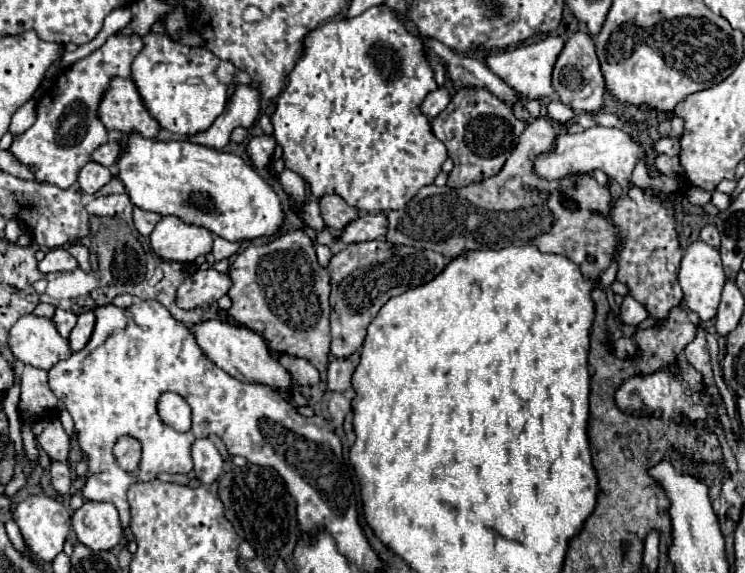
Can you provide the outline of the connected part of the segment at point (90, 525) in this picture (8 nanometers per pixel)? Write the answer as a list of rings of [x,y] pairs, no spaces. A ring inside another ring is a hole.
[[[84,501],[84,505],[72,513],[72,529],[78,541],[92,551],[112,549],[122,539],[118,511],[112,503]]]

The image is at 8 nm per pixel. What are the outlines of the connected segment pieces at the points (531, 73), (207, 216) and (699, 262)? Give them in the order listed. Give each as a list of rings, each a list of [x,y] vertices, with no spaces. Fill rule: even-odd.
[[[548,35],[540,43],[520,45],[520,47],[514,47],[514,49],[492,53],[492,55],[486,57],[486,65],[500,79],[504,79],[514,91],[522,93],[528,99],[542,99],[542,97],[550,97],[554,93],[552,69],[554,69],[554,63],[556,63],[562,49],[564,49],[564,39],[560,35]]]
[[[138,133],[126,137],[126,149],[116,165],[136,207],[158,215],[176,215],[228,241],[272,237],[282,229],[284,211],[276,191],[242,157],[190,141],[158,143]]]
[[[696,241],[692,243],[684,257],[682,257],[682,265],[680,265],[680,285],[682,285],[683,300],[690,311],[698,313],[702,321],[710,321],[716,315],[716,309],[720,305],[720,293],[724,287],[724,271],[722,271],[722,261],[720,261],[720,253],[706,245],[704,241]]]

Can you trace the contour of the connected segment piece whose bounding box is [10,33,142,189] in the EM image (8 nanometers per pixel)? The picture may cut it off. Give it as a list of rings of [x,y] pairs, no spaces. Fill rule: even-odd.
[[[110,35],[98,51],[66,67],[52,83],[50,93],[38,101],[36,123],[26,133],[16,135],[10,149],[16,159],[34,171],[38,181],[52,183],[60,189],[76,185],[78,173],[90,161],[90,155],[108,141],[108,129],[98,117],[98,105],[114,77],[130,79],[132,61],[140,51],[140,35]]]

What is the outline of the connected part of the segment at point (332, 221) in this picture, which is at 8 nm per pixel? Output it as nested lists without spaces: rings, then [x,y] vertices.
[[[326,195],[320,199],[320,209],[326,227],[332,229],[344,229],[350,221],[358,219],[358,209],[350,207],[342,197],[338,195]]]

